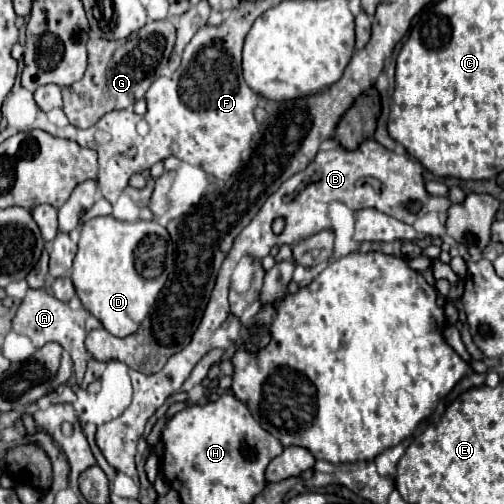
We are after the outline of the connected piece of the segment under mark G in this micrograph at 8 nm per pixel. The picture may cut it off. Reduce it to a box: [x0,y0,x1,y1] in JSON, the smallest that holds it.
[63,18,175,128]

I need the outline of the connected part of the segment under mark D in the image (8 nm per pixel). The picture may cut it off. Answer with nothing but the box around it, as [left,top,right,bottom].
[71,216,173,338]

